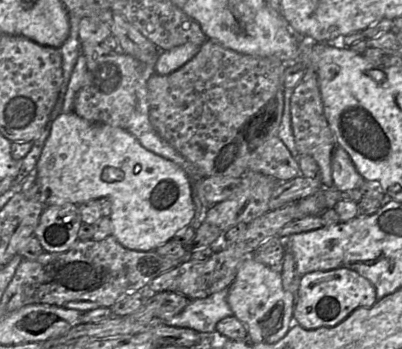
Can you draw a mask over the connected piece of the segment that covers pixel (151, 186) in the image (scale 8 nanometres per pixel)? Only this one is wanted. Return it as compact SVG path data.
M73 112L62 113L52 122L36 171L40 183L39 201L44 206L80 205L89 200L108 198L111 203L111 236L130 250L156 250L189 226L195 215L192 182L179 165L142 147L126 129L93 123Z

